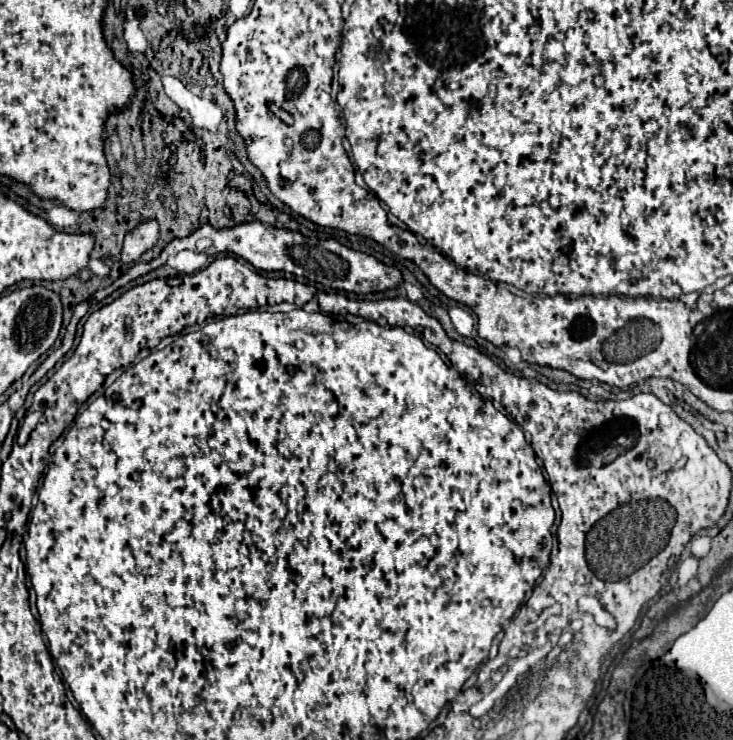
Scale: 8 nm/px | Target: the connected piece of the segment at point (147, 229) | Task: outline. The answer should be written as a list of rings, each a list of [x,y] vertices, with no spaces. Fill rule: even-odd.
[[[154,218],[136,224],[124,238],[124,248],[121,251],[122,262],[136,262],[146,250],[150,250],[156,244],[158,236],[160,236],[160,226]]]

